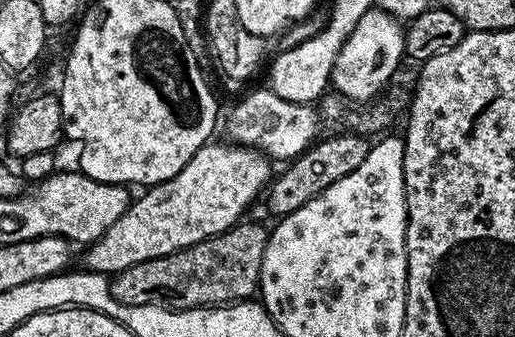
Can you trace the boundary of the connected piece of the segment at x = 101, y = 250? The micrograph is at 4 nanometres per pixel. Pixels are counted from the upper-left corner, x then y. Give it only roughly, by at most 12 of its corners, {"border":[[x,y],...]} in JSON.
{"border":[[207,143],[85,246],[113,275],[243,220],[257,148]]}

